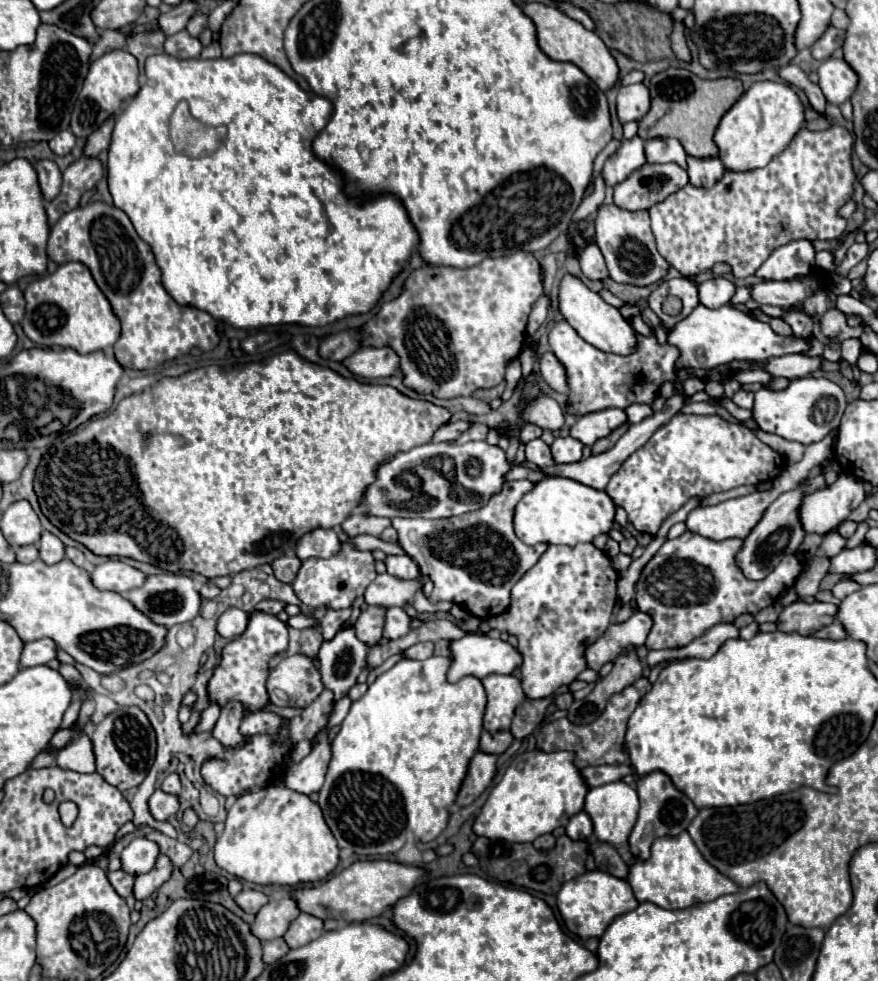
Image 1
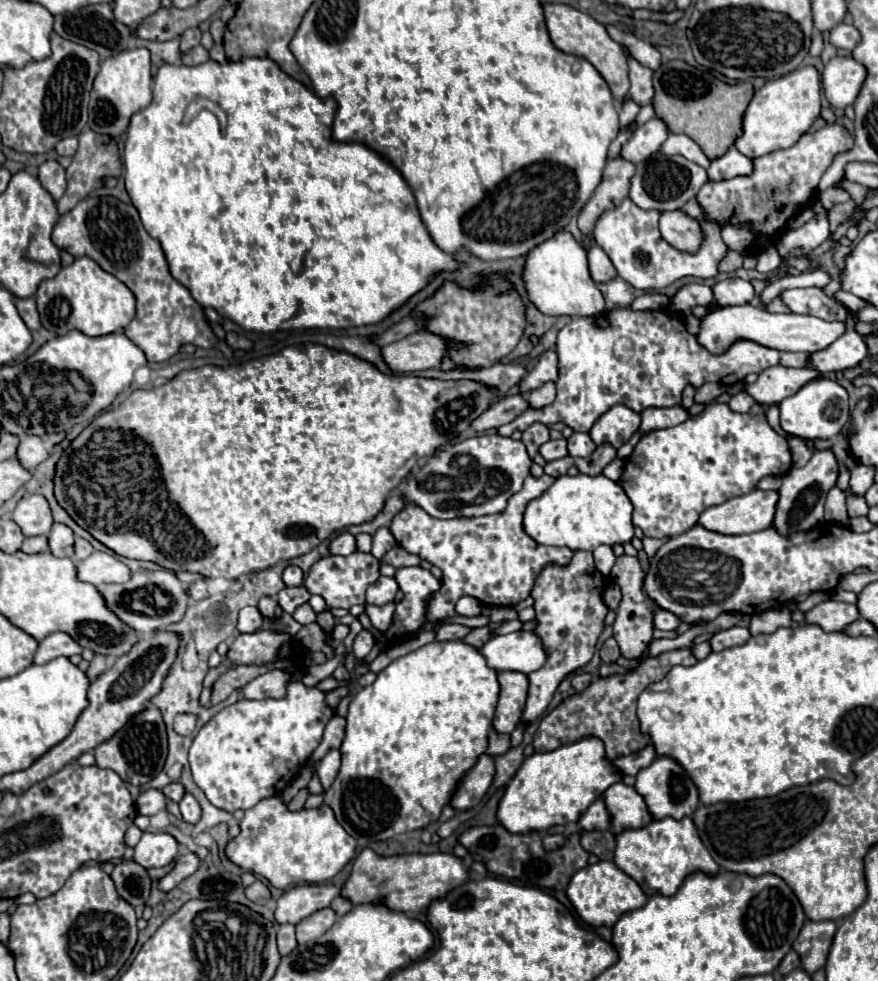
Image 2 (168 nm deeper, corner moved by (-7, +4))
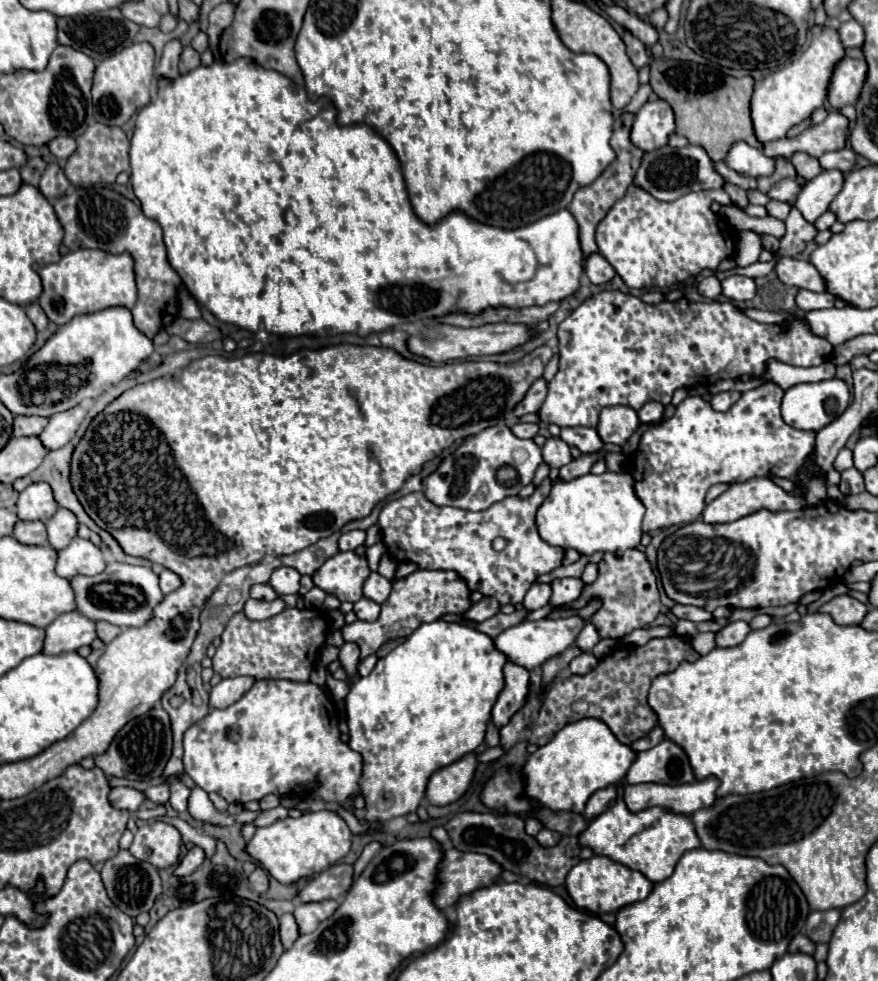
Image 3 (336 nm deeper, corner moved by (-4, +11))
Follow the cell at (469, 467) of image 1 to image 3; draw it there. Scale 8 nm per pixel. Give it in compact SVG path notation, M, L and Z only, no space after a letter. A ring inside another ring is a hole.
M494 425L468 437L454 451L454 457L444 457L438 469L422 479L424 495L438 507L482 511L496 501L502 501L504 497L518 495L518 491L532 481L534 471L540 463L540 447L532 439L520 439L510 431L510 427Z

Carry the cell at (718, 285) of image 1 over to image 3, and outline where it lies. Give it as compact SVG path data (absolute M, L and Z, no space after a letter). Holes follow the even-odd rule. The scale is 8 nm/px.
M732 275L726 277L722 281L722 293L730 299L730 301L748 301L756 295L756 285L754 279L744 277L744 275Z

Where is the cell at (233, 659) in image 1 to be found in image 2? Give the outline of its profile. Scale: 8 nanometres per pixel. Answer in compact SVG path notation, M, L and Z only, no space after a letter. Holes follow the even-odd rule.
M263 596L261 600L259 600L259 606L257 606L259 610L261 610L261 614L265 616L265 618L277 618L277 616L281 616L281 606L279 606L279 602L275 602L273 600L273 596Z

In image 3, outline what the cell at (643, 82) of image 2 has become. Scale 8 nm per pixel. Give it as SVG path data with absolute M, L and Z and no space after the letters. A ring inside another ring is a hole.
M630 31L624 33L624 43L626 43L626 53L630 57L630 61L634 63L634 67L640 71L644 65L650 63L650 55L648 55L648 49L644 47L644 43L634 37Z

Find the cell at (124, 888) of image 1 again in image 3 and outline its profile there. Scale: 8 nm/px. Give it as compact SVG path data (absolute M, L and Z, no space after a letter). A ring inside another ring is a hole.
M124 849L116 857L108 859L100 873L102 873L102 881L106 885L106 891L112 903L120 907L124 913L128 913L130 917L136 917L142 911L150 911L156 897L162 893L158 869L154 865L148 865L146 861L136 859L130 851L124 851Z

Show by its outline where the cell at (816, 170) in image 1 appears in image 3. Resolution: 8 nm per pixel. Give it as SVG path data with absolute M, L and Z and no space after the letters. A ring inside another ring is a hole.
M828 113L828 117L818 123L810 125L806 131L802 131L798 137L784 137L778 141L770 141L764 145L766 157L784 157L792 159L794 153L808 153L810 157L820 159L828 151L838 151L846 147L848 139L848 119L842 113Z

